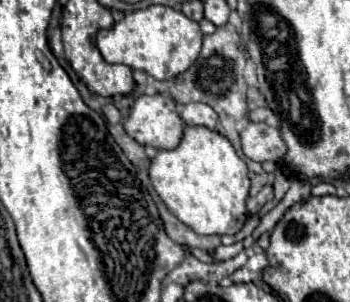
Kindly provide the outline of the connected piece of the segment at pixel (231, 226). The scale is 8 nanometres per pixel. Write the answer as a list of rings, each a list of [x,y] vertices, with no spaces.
[[[188,125],[184,129],[184,137],[176,149],[160,149],[150,165],[150,181],[160,199],[166,203],[166,207],[190,229],[194,229],[200,235],[234,235],[242,229],[244,221],[248,219],[246,210],[246,197],[250,191],[250,179],[248,179],[248,167],[246,163],[236,155],[232,143],[220,135],[218,131],[212,131],[208,127],[196,127]]]

